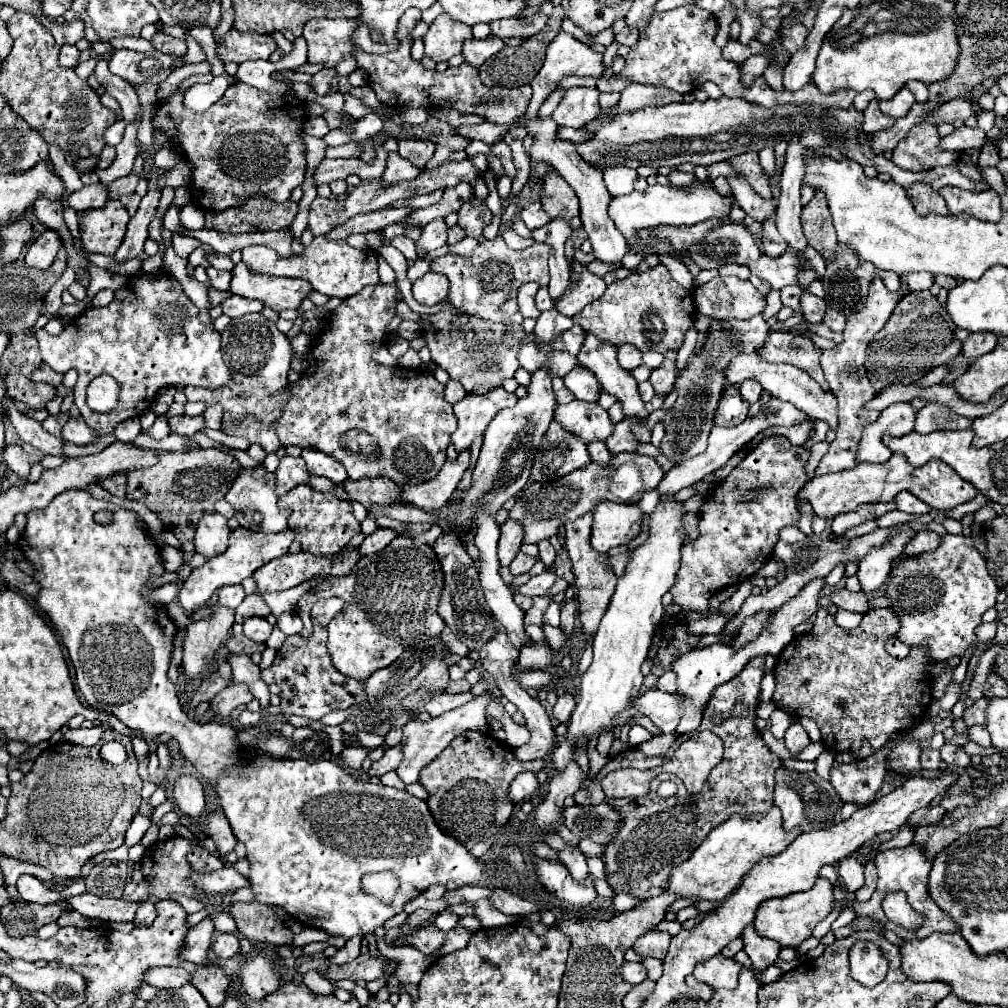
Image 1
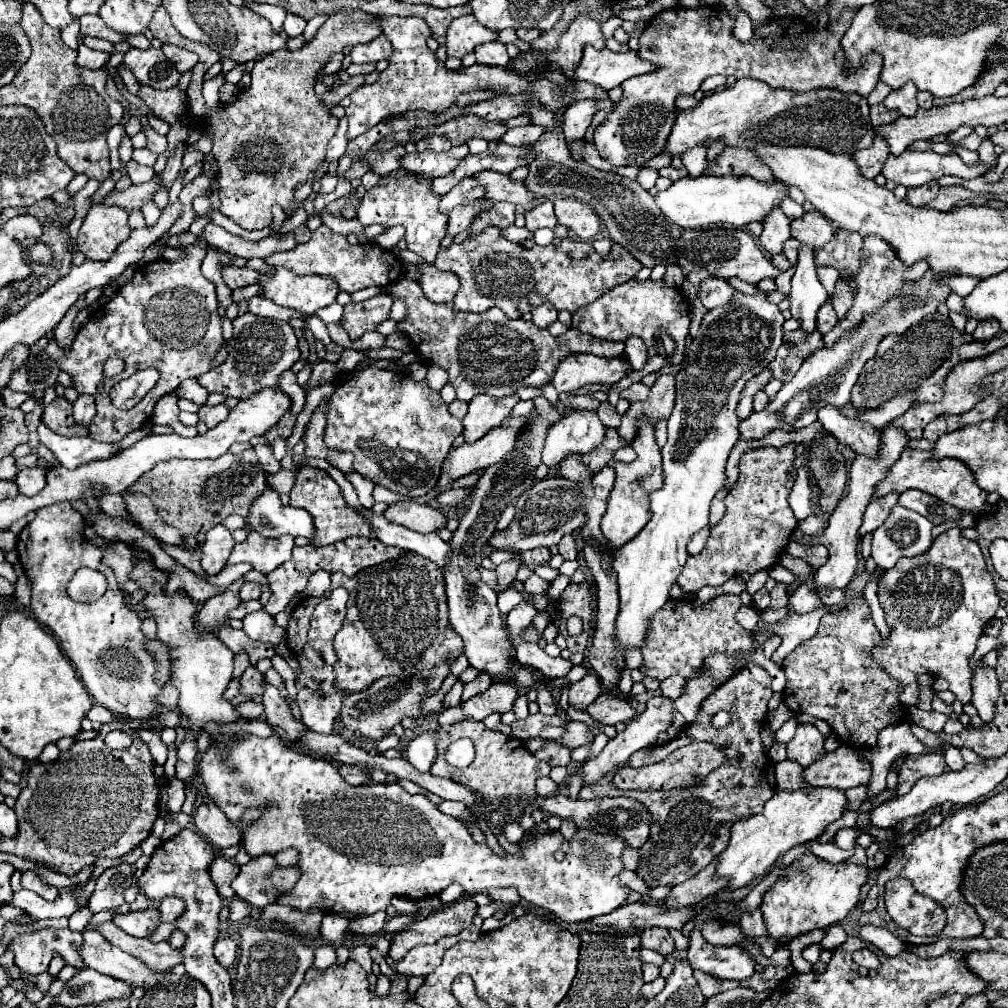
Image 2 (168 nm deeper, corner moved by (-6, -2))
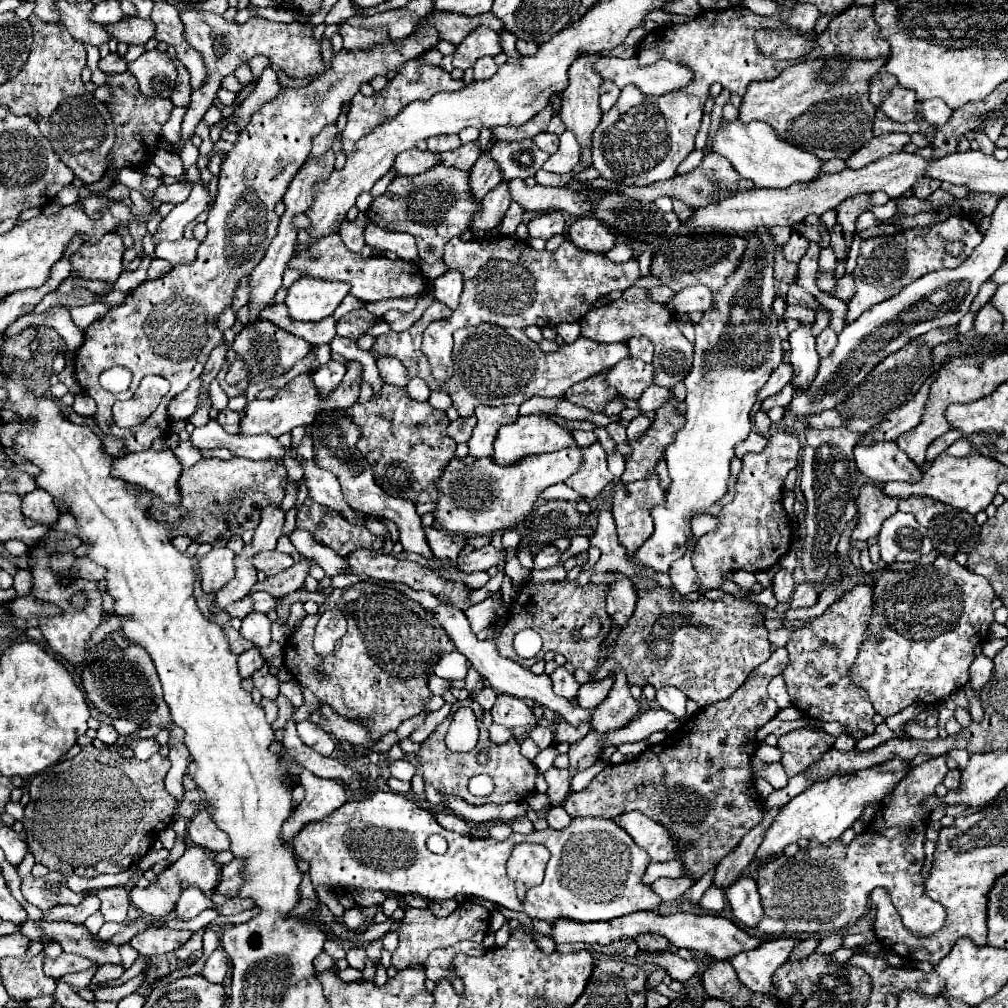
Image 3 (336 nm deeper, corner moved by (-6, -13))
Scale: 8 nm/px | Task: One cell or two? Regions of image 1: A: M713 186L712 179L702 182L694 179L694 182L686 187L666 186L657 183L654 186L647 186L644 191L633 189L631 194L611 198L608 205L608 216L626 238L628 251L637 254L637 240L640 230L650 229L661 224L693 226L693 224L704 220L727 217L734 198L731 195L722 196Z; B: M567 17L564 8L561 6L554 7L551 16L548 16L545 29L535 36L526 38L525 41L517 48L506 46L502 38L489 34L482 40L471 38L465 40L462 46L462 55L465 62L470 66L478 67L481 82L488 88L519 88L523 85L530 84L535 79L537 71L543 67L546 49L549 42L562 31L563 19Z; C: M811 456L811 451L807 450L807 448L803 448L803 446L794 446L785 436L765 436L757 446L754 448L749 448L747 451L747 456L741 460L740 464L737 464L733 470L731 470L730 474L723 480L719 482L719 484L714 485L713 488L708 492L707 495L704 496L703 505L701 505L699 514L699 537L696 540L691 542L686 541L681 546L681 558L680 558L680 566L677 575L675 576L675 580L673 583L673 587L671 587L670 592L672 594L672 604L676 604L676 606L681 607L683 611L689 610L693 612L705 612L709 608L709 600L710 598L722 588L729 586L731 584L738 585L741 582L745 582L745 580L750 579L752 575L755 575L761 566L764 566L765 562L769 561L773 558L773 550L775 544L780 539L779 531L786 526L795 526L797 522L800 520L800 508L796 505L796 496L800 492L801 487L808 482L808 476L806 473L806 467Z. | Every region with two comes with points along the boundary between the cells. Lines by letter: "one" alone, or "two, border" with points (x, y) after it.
A: one
B: two, border (505, 46), (491, 56), (478, 67)
C: one

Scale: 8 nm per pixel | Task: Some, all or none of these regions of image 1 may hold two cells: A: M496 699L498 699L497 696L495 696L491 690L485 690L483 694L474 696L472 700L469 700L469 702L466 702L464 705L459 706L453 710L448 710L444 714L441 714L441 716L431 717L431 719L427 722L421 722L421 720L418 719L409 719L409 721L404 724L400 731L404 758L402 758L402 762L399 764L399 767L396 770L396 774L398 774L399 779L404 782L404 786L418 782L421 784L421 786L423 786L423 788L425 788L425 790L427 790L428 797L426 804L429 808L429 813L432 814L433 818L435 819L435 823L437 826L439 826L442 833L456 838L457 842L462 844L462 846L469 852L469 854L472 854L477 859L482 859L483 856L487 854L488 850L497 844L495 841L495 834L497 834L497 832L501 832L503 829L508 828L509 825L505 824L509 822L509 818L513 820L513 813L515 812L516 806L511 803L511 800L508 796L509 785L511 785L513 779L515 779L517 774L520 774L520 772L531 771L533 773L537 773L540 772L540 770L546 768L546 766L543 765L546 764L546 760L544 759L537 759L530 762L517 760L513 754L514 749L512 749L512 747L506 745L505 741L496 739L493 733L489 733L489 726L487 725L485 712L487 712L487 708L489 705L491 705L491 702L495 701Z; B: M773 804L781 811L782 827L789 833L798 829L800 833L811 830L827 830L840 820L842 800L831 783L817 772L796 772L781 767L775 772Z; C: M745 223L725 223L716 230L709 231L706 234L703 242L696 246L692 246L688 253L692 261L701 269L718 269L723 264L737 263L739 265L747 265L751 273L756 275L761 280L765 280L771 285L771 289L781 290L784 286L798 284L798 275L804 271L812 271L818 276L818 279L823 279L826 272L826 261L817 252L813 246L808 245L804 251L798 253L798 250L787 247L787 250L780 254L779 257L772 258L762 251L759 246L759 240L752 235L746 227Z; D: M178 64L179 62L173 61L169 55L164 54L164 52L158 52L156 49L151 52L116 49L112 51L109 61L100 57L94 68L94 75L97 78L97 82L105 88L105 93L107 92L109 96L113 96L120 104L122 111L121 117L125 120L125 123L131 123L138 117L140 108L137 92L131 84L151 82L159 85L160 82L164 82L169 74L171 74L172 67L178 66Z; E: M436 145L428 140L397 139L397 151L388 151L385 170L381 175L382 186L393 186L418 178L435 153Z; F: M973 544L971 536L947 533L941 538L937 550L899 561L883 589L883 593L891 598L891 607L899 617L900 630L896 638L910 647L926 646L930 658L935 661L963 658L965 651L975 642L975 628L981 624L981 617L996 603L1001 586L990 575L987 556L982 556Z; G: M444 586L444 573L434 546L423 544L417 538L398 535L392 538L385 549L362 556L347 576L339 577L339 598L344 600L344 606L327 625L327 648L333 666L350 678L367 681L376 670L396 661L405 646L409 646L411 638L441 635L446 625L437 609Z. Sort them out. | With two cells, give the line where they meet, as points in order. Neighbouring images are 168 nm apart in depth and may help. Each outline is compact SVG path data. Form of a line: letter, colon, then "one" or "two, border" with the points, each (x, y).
A: two, border (489, 733), (469, 730), (455, 737), (420, 770), (418, 781)
B: one
C: one
D: two, border (108, 61), (108, 69), (130, 84)
E: two, border (396, 151), (408, 159), (420, 169)
F: one
G: one

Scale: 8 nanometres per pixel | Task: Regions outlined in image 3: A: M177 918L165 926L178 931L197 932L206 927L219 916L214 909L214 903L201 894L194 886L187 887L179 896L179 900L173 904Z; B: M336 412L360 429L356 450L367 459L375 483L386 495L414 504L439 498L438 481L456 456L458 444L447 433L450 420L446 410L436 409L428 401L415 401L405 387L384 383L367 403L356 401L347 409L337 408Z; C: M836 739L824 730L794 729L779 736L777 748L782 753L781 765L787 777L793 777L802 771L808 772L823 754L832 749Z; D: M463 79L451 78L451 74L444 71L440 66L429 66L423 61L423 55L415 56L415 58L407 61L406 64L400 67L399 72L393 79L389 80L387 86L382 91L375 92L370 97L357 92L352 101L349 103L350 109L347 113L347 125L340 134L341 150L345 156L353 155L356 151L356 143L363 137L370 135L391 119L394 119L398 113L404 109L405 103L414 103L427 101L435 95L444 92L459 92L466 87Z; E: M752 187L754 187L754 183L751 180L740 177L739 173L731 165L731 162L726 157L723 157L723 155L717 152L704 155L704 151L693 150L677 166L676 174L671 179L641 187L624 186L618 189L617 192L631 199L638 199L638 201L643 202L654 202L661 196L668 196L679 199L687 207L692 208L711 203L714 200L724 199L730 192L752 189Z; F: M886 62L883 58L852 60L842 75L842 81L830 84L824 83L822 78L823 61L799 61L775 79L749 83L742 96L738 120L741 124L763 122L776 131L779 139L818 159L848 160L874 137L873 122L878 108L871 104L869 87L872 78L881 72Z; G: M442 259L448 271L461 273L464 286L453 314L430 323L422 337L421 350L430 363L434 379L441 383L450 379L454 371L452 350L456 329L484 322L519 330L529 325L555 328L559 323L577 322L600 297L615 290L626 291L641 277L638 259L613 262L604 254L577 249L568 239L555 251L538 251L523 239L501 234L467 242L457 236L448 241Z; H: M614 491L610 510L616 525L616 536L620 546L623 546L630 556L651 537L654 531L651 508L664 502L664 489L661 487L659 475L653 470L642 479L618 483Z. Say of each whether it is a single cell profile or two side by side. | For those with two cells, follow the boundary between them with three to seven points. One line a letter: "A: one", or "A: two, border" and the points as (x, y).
A: two, border (213, 908), (205, 908), (187, 920), (176, 918)
B: one
C: one
D: one
E: two, border (704, 155), (691, 170), (676, 174)
F: one
G: one
H: one

